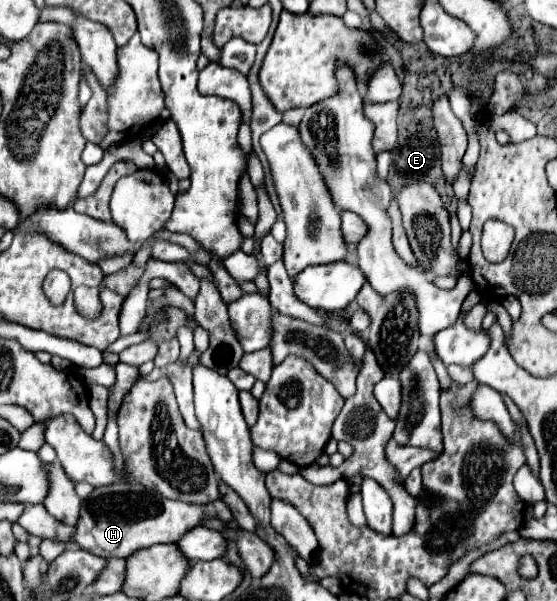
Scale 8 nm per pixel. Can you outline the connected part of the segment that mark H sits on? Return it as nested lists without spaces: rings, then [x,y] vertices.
[[[116,482],[94,488],[88,502],[82,502],[74,542],[102,558],[126,558],[136,550],[150,548],[154,544],[178,542],[186,532],[202,526],[206,520],[208,516],[204,506],[164,498],[138,482]]]

